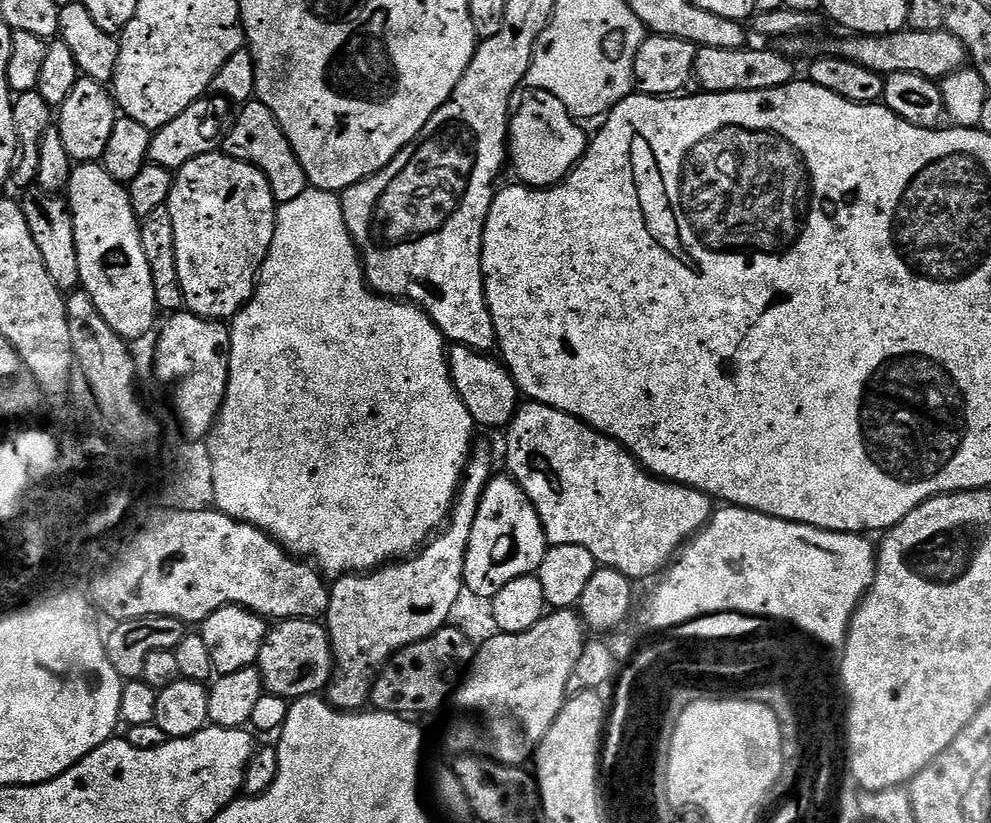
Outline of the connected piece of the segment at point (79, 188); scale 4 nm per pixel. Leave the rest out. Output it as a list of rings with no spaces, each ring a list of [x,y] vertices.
[[[80,162],[72,169],[66,199],[74,218],[74,242],[78,246],[78,270],[83,291],[94,298],[98,314],[110,322],[122,339],[129,342],[142,339],[152,327],[157,327],[158,309],[154,298],[154,282],[150,278],[150,262],[146,262],[146,250],[142,250],[140,220],[130,206],[127,187],[113,178],[104,169],[103,163]]]

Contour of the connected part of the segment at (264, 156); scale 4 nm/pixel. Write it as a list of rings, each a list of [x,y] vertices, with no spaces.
[[[253,98],[241,108],[244,109],[237,114],[236,120],[234,116],[231,121],[222,145],[223,151],[259,170],[266,182],[270,182],[277,205],[294,202],[294,198],[298,198],[298,194],[305,192],[310,185],[302,170],[302,162],[298,162],[282,126],[278,126],[272,111],[260,100]]]

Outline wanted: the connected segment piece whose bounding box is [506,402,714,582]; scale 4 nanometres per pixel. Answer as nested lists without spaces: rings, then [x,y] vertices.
[[[535,402],[521,403],[520,407],[516,409],[511,424],[506,429],[506,435],[508,435],[509,468],[507,468],[507,471],[512,479],[519,484],[520,489],[530,498],[530,502],[542,522],[549,545],[586,546],[586,550],[590,550],[590,554],[594,554],[597,565],[618,570],[622,574],[626,574],[629,580],[633,582],[639,582],[639,580],[646,579],[647,576],[653,575],[652,577],[655,577],[657,574],[663,573],[680,549],[712,518],[714,511],[713,497],[707,496],[704,492],[699,492],[697,488],[687,488],[684,484],[671,484],[669,480],[662,480],[658,476],[653,476],[619,442],[612,440],[609,436],[603,436],[600,432],[595,432],[587,424],[583,424],[581,420],[566,414],[562,410],[554,410],[550,406]]]

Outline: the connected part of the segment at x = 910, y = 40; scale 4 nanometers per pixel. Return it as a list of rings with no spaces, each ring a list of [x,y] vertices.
[[[905,27],[902,32],[882,34],[881,36],[845,35],[844,45],[832,40],[827,51],[839,53],[850,62],[858,62],[858,66],[866,66],[866,70],[874,70],[885,78],[894,74],[918,74],[927,80],[940,82],[965,67],[968,51],[962,46],[954,34],[946,30],[914,30]]]

